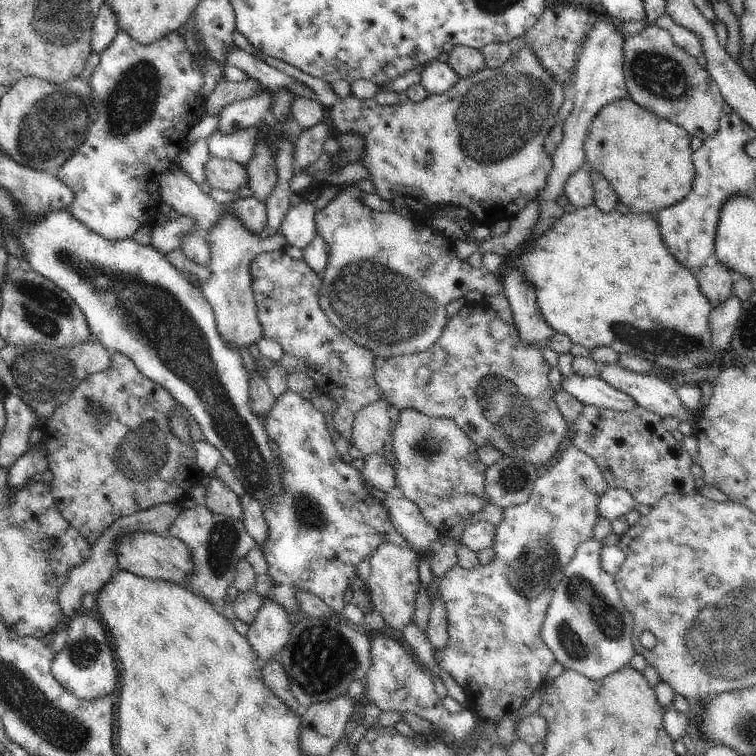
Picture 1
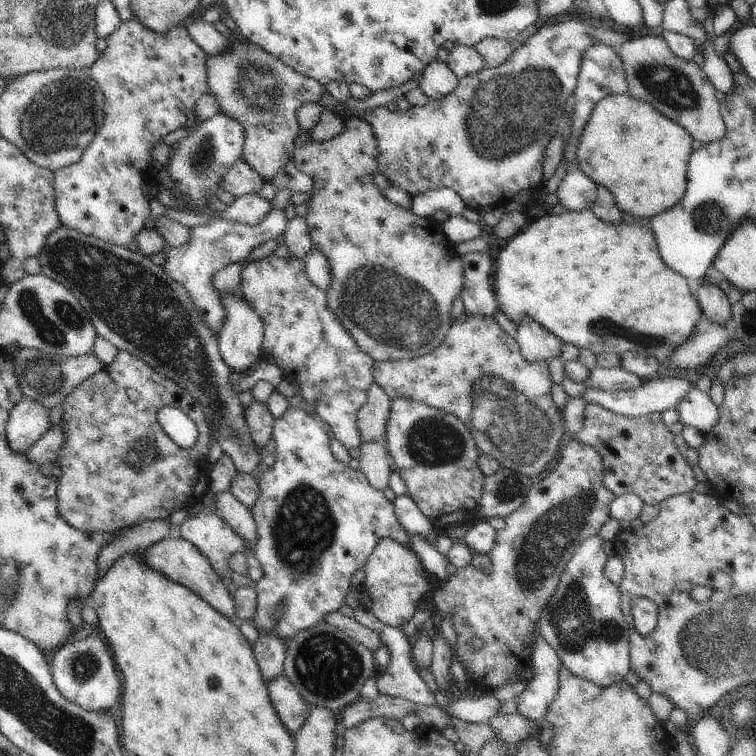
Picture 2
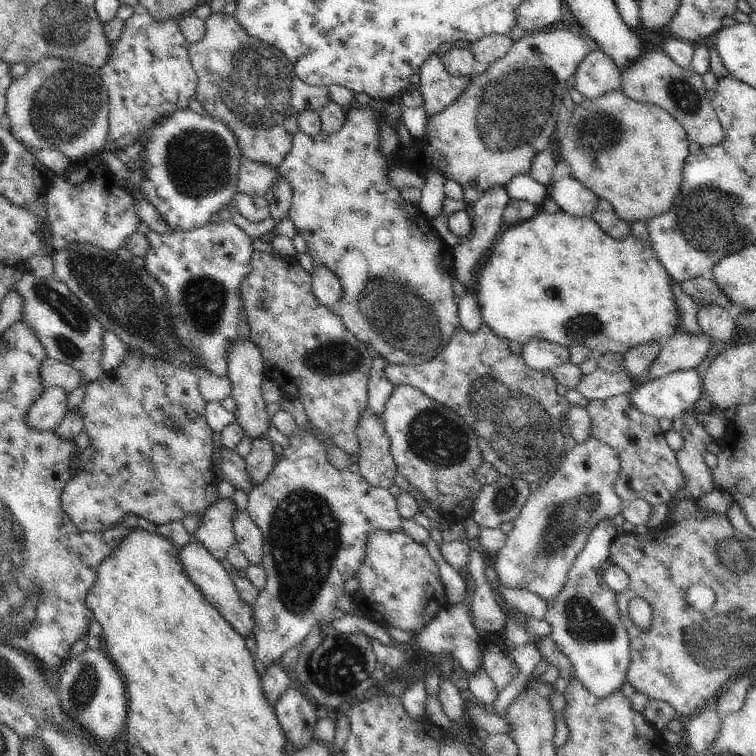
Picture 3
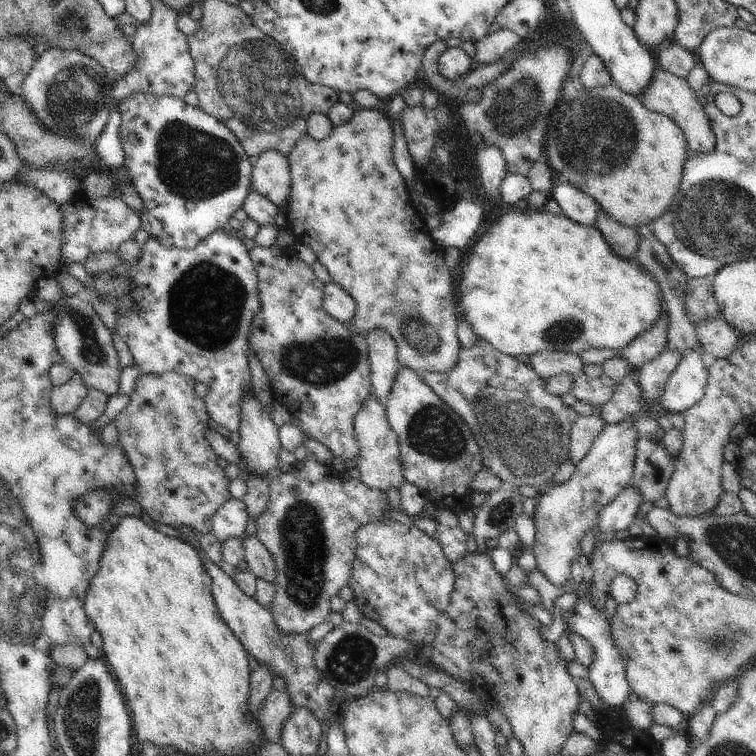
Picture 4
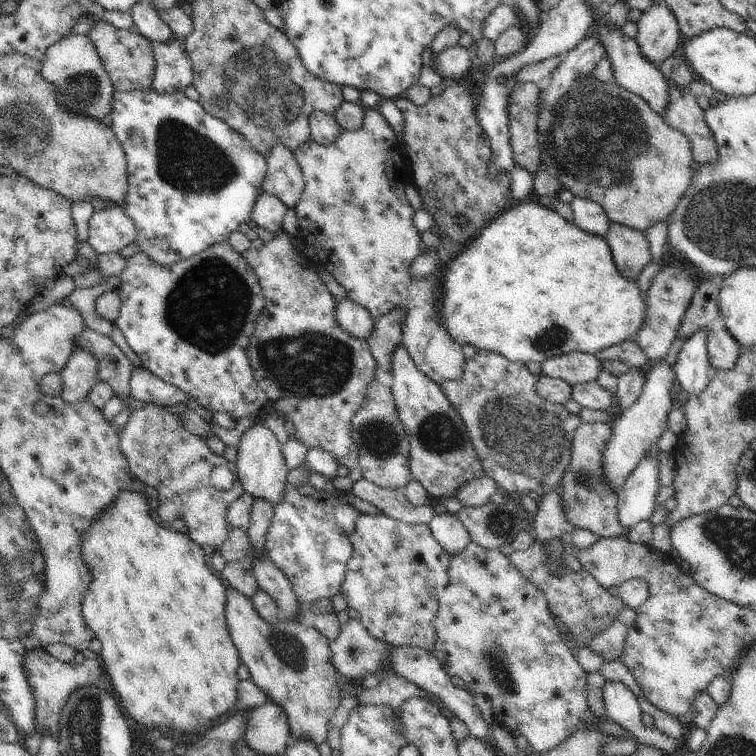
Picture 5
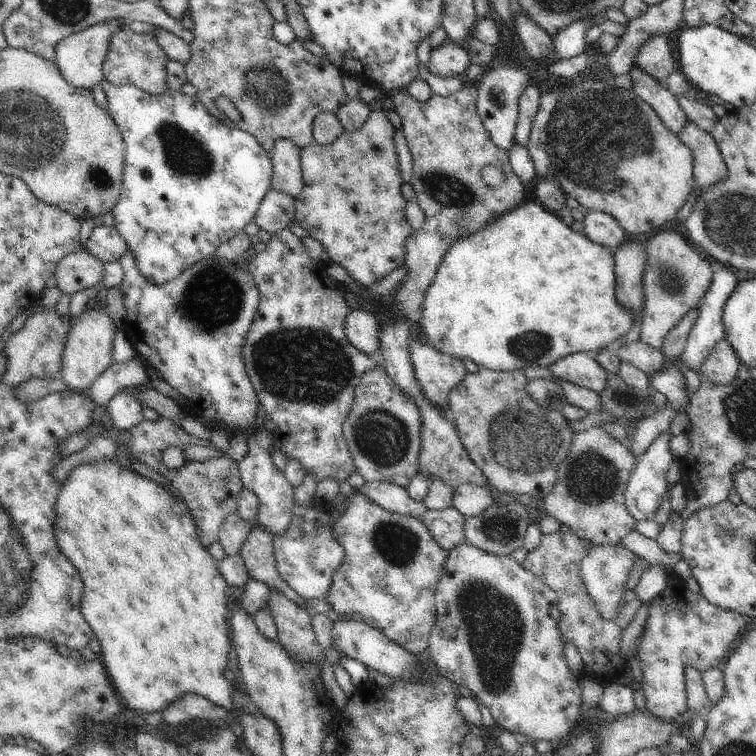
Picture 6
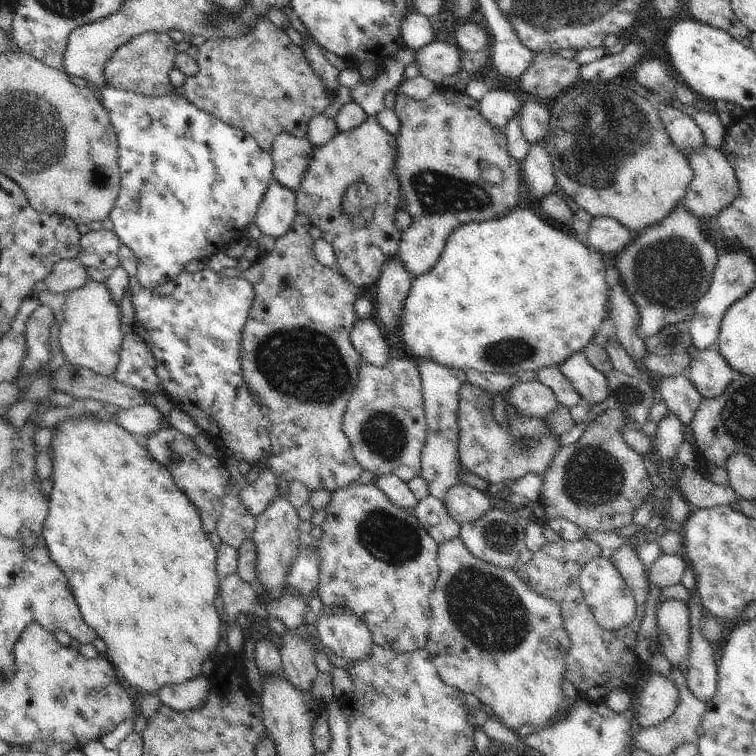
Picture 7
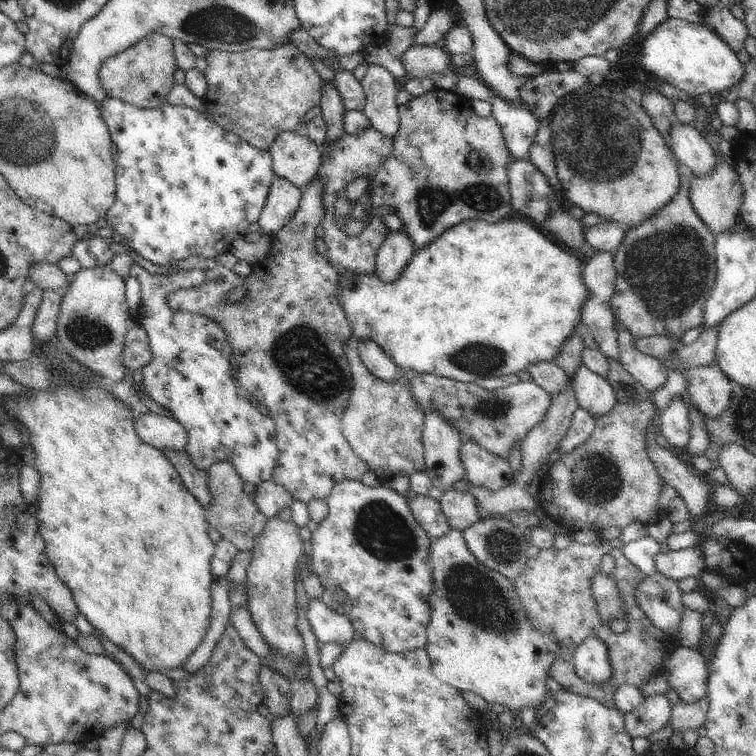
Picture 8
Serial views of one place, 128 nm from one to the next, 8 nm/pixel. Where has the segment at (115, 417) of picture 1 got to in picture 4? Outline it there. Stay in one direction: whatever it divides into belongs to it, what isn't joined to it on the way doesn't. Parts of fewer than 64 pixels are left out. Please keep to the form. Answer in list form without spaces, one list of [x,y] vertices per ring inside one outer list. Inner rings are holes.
[[[142,372],[141,377],[137,380],[137,385],[134,392],[130,394],[131,403],[130,405],[122,411],[120,415],[117,416],[112,424],[118,427],[119,432],[119,442],[118,444],[124,449],[126,456],[131,462],[137,487],[135,490],[135,499],[139,502],[139,505],[145,510],[150,518],[154,521],[164,524],[164,527],[171,526],[172,528],[179,529],[183,524],[190,527],[191,530],[196,534],[211,534],[212,519],[213,516],[230,500],[230,492],[228,491],[228,486],[231,482],[226,476],[224,468],[218,465],[218,456],[216,451],[212,448],[212,445],[208,442],[205,437],[205,430],[208,426],[212,425],[210,418],[201,398],[195,395],[194,387],[196,383],[192,379],[188,379],[187,376],[176,374],[175,372],[162,373],[161,375],[148,374]],[[102,489],[95,493],[82,495],[75,503],[75,515],[89,527],[98,526],[107,519],[113,503],[113,493]]]

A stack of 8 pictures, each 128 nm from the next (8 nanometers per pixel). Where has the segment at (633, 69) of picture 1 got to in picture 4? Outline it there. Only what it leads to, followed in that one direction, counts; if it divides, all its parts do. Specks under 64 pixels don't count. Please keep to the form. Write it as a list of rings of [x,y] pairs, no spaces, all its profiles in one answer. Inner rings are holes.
[[[659,67],[655,70],[648,90],[638,98],[650,112],[660,113],[675,120],[684,131],[690,150],[694,150],[695,153],[711,153],[714,152],[715,134],[710,126],[705,106],[696,99],[697,94],[688,86],[686,79],[674,76]]]

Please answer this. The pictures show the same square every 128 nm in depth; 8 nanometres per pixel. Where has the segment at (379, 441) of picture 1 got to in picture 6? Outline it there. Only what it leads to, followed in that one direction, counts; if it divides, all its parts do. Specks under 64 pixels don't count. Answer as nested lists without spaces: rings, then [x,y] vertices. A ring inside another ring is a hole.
[[[472,84],[447,97],[433,93],[423,103],[405,90],[391,96],[393,115],[413,156],[413,175],[409,183],[416,193],[416,204],[425,214],[424,224],[406,239],[402,266],[406,274],[392,304],[395,311],[415,325],[419,322],[424,293],[450,245],[514,210],[524,202],[524,186],[511,167],[509,152],[494,144],[484,128],[477,111],[477,88]],[[486,164],[496,165],[506,172],[506,182],[500,188],[490,188],[482,182],[481,172]]]

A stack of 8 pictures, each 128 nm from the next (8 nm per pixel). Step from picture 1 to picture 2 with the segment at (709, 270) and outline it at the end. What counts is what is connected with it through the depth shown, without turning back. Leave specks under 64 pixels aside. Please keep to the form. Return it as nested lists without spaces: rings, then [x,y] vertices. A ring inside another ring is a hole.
[[[705,278],[699,282],[699,295],[697,302],[701,308],[701,314],[710,322],[726,327],[731,320],[731,302],[726,294],[715,283],[708,283]]]

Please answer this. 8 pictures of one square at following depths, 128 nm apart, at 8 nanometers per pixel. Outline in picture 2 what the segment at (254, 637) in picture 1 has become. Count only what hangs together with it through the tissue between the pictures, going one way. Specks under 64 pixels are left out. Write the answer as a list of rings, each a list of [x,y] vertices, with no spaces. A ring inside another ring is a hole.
[[[260,633],[253,651],[266,684],[284,675],[287,643],[273,635]]]

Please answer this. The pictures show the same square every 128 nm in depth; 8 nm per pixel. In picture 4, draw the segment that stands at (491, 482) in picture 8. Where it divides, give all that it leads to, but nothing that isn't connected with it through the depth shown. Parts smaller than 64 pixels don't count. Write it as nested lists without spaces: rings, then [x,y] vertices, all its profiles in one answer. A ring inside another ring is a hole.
[[[484,339],[469,349],[460,347],[459,361],[448,373],[419,371],[421,379],[447,402],[467,422],[483,456],[483,466],[491,470],[502,483],[514,489],[520,486],[534,486],[539,491],[547,488],[554,475],[569,459],[570,431],[580,416],[572,407],[567,407],[561,397],[545,391],[547,379],[538,376],[530,366],[524,365],[516,357],[496,350]]]

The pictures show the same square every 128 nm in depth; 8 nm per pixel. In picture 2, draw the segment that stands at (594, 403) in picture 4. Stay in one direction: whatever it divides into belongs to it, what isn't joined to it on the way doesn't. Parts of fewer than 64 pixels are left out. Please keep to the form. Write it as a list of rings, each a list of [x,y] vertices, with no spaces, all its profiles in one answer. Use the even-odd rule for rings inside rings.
[[[622,364],[604,368],[601,366],[594,367],[583,382],[586,389],[600,389],[603,391],[629,391],[638,388],[641,378],[625,370]]]

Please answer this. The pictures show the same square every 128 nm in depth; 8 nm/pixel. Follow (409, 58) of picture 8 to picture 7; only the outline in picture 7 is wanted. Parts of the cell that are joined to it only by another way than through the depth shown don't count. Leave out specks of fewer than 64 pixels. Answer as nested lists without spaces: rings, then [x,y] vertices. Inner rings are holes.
[[[434,41],[418,50],[414,59],[420,70],[419,74],[439,84],[460,72],[461,52],[456,45]]]

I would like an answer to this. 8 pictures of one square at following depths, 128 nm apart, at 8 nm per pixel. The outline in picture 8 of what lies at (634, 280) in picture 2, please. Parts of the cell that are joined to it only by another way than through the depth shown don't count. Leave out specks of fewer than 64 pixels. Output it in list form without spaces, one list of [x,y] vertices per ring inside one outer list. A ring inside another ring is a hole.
[[[512,215],[496,223],[471,219],[446,230],[431,244],[416,252],[396,281],[387,283],[382,281],[376,273],[356,274],[352,270],[343,269],[336,282],[337,300],[350,324],[352,340],[356,342],[373,341],[403,372],[409,372],[412,375],[429,373],[436,377],[447,377],[462,383],[473,383],[475,378],[487,379],[519,375],[531,365],[553,361],[558,356],[560,348],[582,323],[582,304],[588,299],[589,291],[582,281],[581,261],[570,251],[562,250],[560,246],[550,242],[544,235],[544,230],[539,226],[520,216]]]

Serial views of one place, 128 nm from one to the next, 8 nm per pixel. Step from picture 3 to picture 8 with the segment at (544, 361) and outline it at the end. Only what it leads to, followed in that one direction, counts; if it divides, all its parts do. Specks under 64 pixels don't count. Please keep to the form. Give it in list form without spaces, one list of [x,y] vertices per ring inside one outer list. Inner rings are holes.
[[[583,365],[576,371],[573,390],[578,405],[594,418],[608,414],[618,404],[616,394],[607,378],[591,372]]]

